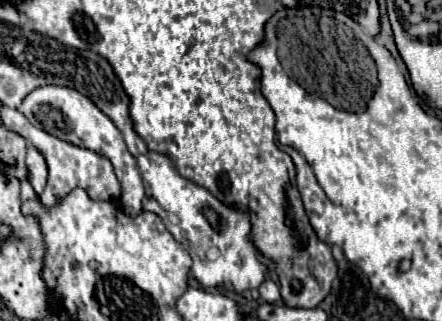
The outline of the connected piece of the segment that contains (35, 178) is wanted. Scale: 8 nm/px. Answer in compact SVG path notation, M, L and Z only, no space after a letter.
M34 147L27 149L26 169L28 169L30 183L32 183L34 191L36 191L36 193L42 193L44 187L46 187L46 175L48 175L48 171L46 171L46 161L44 161L44 157L42 157Z

